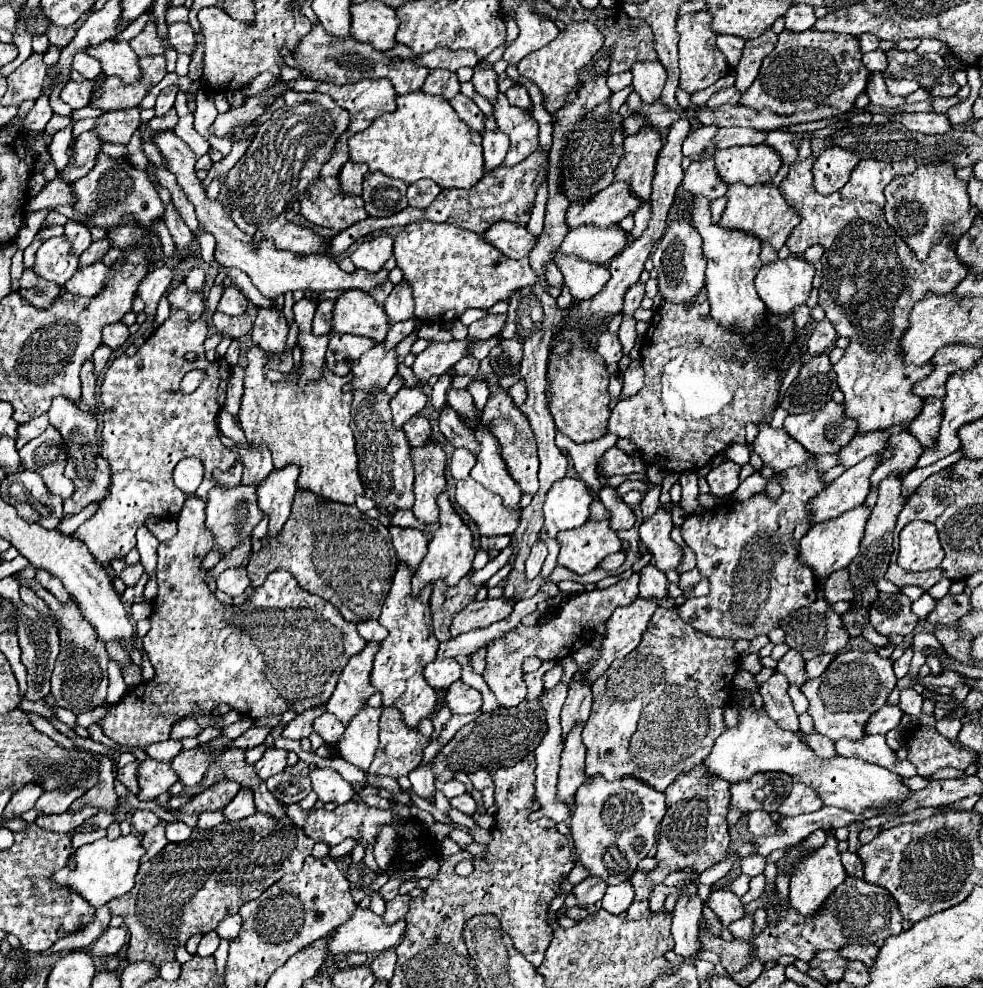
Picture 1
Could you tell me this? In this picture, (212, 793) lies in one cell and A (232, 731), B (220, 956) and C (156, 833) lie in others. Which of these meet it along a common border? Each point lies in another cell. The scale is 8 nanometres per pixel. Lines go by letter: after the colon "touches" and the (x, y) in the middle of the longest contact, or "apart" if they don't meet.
A: apart
B: apart
C: apart

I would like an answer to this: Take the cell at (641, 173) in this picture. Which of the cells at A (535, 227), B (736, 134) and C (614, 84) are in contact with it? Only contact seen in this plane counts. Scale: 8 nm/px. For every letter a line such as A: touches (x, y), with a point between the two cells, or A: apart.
A: apart
B: apart
C: apart

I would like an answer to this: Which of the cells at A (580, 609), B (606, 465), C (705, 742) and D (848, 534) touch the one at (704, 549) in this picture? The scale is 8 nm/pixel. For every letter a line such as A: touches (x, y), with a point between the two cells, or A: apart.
A: apart
B: apart
C: touches (700, 630)
D: touches (800, 561)

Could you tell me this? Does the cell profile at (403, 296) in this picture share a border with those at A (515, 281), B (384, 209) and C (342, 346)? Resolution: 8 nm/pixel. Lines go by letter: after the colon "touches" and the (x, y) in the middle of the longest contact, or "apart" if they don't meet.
A: touches (411, 293)
B: apart
C: apart

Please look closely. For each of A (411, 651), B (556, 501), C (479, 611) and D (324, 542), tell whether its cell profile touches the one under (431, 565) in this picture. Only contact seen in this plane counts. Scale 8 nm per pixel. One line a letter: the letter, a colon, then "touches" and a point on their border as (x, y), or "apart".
A: touches (420, 589)
B: apart
C: apart
D: apart

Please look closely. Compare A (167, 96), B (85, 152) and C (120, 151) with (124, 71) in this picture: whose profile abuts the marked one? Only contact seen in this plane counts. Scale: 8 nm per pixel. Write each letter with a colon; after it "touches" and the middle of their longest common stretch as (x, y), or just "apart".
A: apart
B: apart
C: apart

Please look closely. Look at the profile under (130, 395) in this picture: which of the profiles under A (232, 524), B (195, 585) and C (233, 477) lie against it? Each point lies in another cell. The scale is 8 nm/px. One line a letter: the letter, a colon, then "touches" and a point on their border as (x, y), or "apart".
A: touches (210, 491)
B: touches (182, 506)
C: touches (221, 470)

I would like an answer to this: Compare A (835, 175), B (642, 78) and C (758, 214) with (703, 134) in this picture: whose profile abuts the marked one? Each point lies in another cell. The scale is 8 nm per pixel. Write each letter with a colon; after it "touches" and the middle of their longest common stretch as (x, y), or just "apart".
A: apart
B: apart
C: apart

